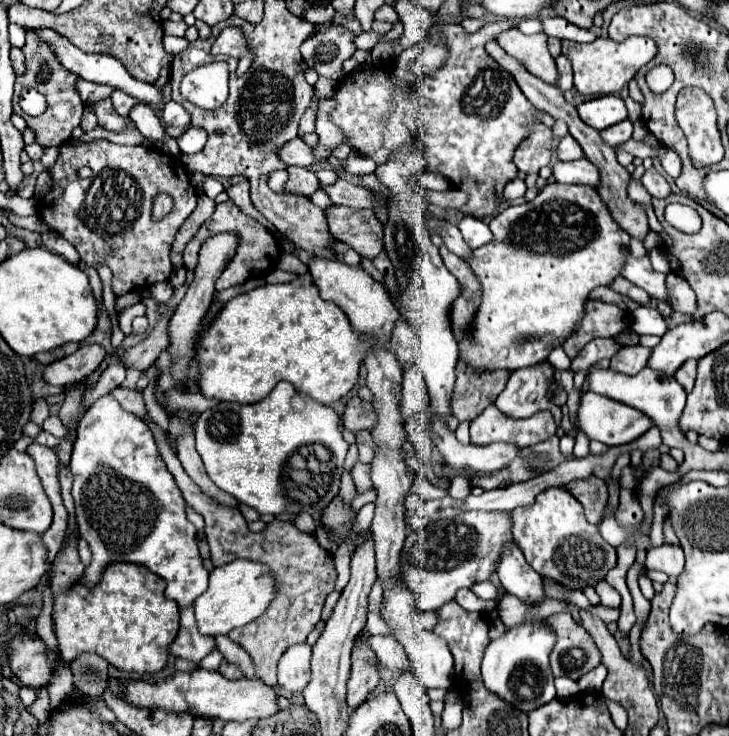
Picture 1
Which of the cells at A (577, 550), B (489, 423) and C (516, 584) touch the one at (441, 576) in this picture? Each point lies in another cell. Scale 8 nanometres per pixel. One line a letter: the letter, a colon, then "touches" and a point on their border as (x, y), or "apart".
A: touches (510, 525)
B: apart
C: touches (500, 552)

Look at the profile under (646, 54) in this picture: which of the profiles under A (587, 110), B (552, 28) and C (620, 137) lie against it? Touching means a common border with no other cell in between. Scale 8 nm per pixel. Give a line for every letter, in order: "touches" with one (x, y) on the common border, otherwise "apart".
A: touches (606, 94)
B: touches (578, 42)
C: apart

